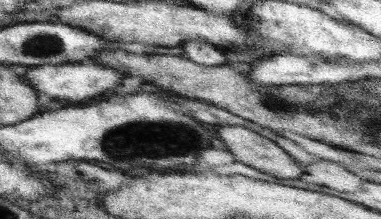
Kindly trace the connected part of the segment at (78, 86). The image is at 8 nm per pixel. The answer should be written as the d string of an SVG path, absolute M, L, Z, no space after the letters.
M93 61L66 63L61 65L31 66L25 78L29 80L37 91L53 97L53 99L69 99L69 101L83 101L89 95L99 96L99 93L113 89L125 79L124 72L117 68L105 66Z

